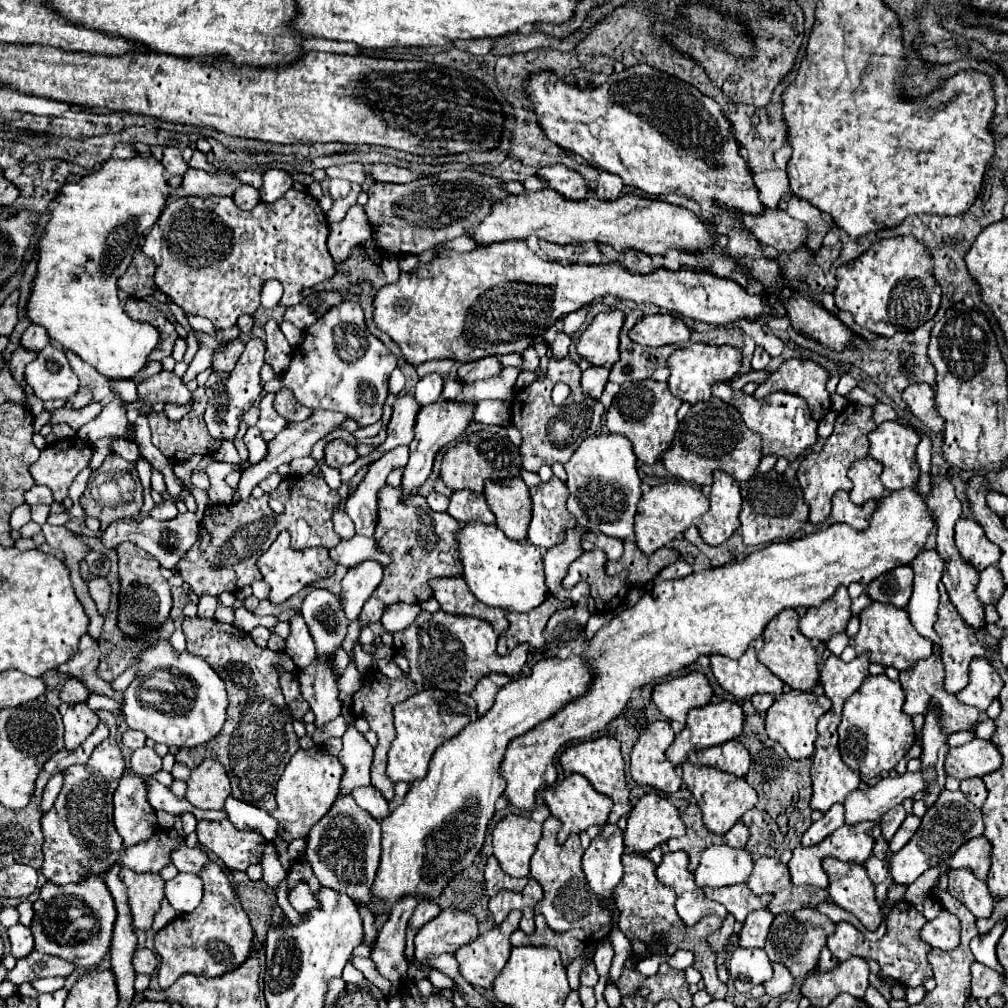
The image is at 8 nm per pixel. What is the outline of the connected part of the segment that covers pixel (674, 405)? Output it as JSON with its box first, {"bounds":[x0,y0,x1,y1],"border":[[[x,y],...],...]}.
{"bounds":[605,380,681,464],"border":[[[657,380],[625,382],[607,410],[605,424],[611,434],[621,434],[633,442],[635,456],[643,464],[655,464],[675,438],[675,432],[679,426],[677,422],[679,406],[681,406],[681,400],[671,394],[667,382],[657,382]]]}

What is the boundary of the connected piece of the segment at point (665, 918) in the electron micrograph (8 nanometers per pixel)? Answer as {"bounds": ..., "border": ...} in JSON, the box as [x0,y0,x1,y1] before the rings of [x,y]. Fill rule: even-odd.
{"bounds":[615,854,727,1000],"border":[[[625,854],[623,866],[625,866],[623,880],[615,888],[617,906],[621,910],[621,918],[619,918],[621,932],[627,936],[627,940],[631,944],[637,940],[643,942],[645,946],[651,946],[655,942],[663,942],[665,946],[675,944],[679,950],[691,950],[695,954],[695,968],[703,974],[705,990],[713,998],[723,1000],[727,994],[727,986],[717,978],[717,970],[715,970],[717,952],[707,942],[707,938],[721,928],[723,920],[717,916],[705,916],[699,924],[695,924],[695,928],[687,928],[679,920],[679,914],[675,910],[675,890],[671,890],[671,886],[665,886],[659,882],[659,878],[655,874],[657,866],[645,854]]]}

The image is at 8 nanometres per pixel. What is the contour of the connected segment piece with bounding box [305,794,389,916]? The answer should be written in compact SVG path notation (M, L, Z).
M351 794L339 796L331 810L311 828L305 856L321 886L347 892L353 900L365 902L375 912L375 916L389 912L387 904L371 898L371 884L375 880L381 856L381 826L367 810L355 804Z

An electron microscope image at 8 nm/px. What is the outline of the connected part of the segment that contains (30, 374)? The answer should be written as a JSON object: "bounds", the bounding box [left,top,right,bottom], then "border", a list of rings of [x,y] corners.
{"bounds":[25,344,79,400],"border":[[[49,344],[25,368],[25,380],[41,400],[71,398],[79,390],[79,378],[69,366],[63,348]]]}

